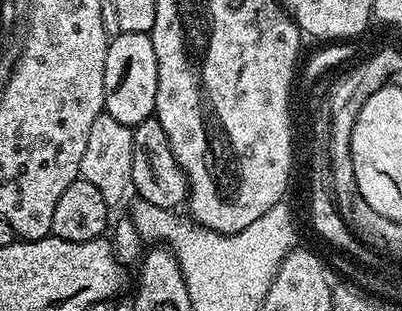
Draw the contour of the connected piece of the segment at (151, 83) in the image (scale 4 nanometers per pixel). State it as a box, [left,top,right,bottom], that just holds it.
[104,31,158,128]

